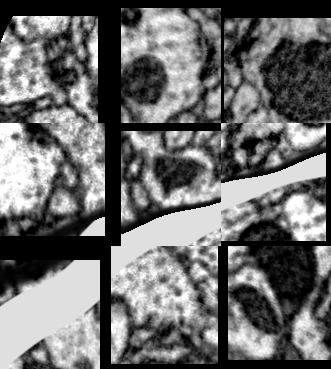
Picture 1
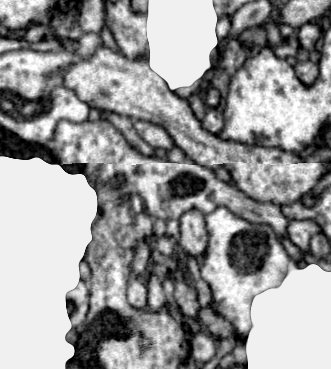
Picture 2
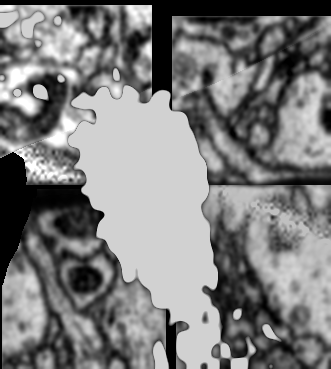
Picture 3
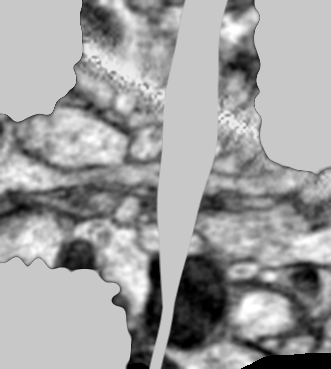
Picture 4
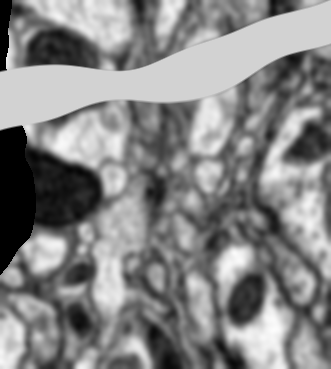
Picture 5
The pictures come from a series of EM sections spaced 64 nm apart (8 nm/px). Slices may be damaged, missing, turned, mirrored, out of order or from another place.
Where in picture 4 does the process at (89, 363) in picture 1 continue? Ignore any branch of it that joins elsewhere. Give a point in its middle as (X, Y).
(70, 136)

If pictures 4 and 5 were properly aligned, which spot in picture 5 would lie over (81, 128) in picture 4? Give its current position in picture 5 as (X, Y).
(227, 105)

